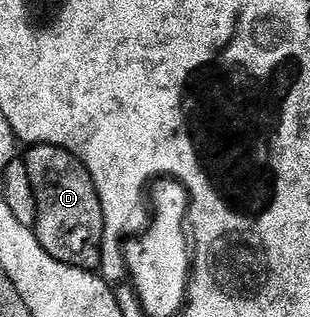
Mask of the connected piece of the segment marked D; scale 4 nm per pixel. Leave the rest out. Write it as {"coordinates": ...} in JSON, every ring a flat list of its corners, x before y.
{"coordinates":[[30,145,24,151,27,179,31,179,31,191,35,191,37,204,35,232,43,251,47,251,51,259,76,269,100,270,105,230,103,207,87,167,63,147]]}

